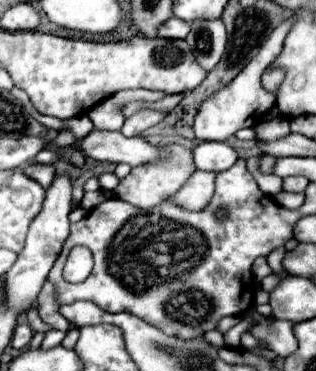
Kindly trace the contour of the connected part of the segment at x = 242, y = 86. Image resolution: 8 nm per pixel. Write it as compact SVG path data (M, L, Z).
M289 18L281 26L277 26L273 30L273 34L269 36L269 40L261 46L259 54L239 72L239 76L235 76L225 88L221 88L219 92L215 92L209 100L205 100L201 104L199 114L195 116L195 124L193 124L197 140L201 140L201 142L211 142L211 140L223 142L223 140L231 138L237 130L251 128L251 126L257 126L259 122L263 122L263 116L275 104L275 98L273 98L273 94L269 94L269 92L263 90L263 86L261 86L261 74L281 54L283 42L285 42L289 30L293 28L293 24L295 24L295 20Z

